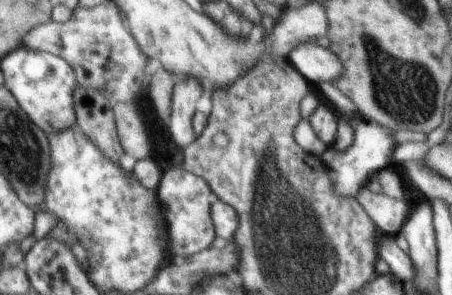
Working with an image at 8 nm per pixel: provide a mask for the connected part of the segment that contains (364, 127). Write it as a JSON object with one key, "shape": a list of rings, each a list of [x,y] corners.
{"shape":[[[356,117],[351,120],[355,130],[355,137],[352,144],[343,153],[335,151],[332,147],[322,155],[331,168],[331,177],[335,182],[335,191],[344,196],[354,197],[360,187],[366,185],[374,172],[386,169],[392,164],[392,156],[397,147],[396,140],[392,137],[391,128],[380,126],[376,122],[366,122],[364,118]]]}

